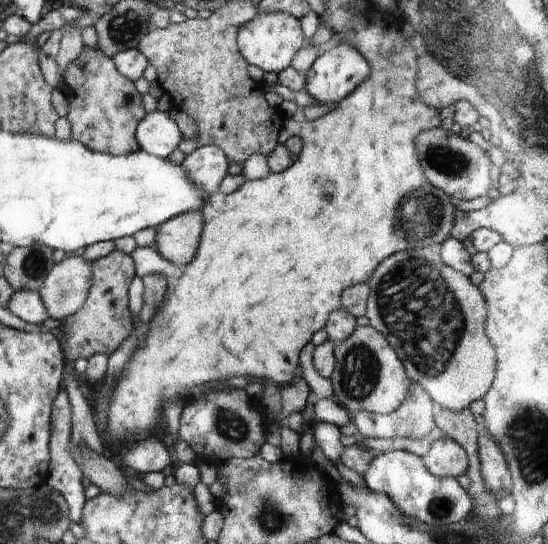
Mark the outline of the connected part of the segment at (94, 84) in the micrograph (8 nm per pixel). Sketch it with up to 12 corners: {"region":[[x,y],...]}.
{"region":[[100,49],[64,72],[73,141],[141,150],[142,94]]}

